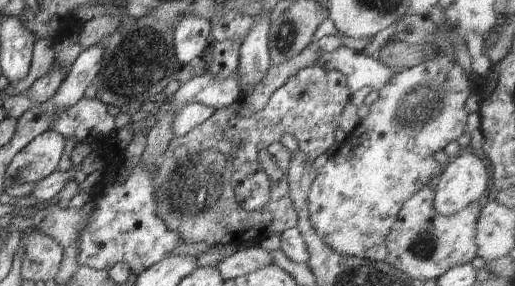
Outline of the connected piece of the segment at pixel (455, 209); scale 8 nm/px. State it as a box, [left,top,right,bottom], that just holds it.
[434,150,491,216]

